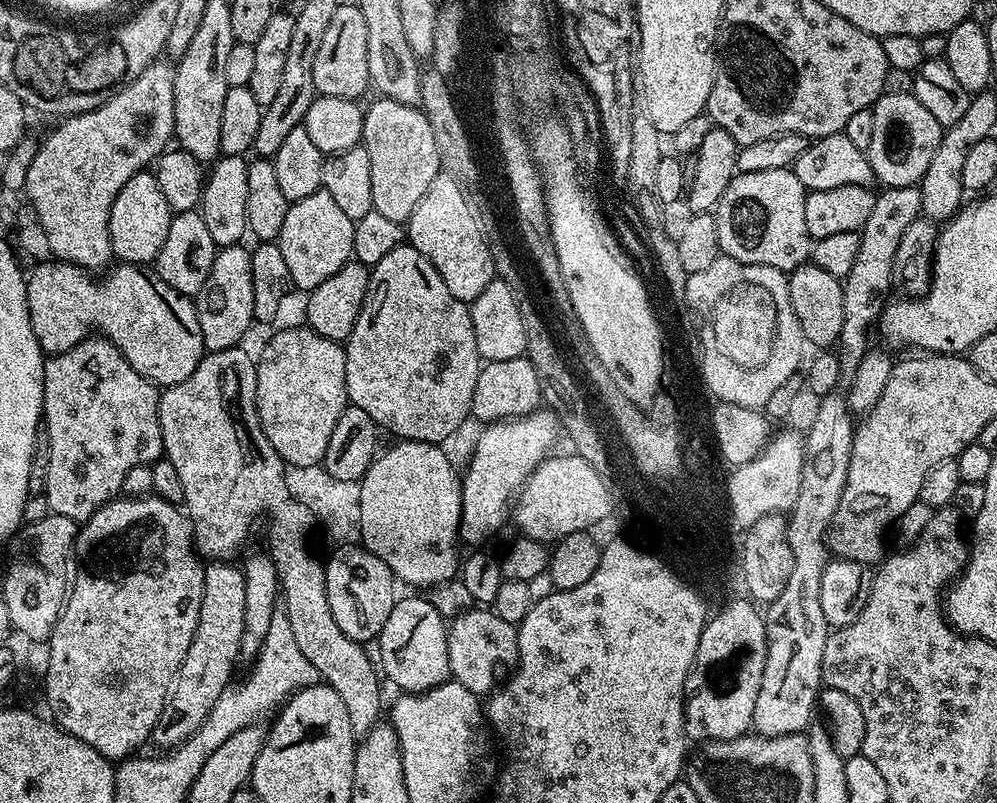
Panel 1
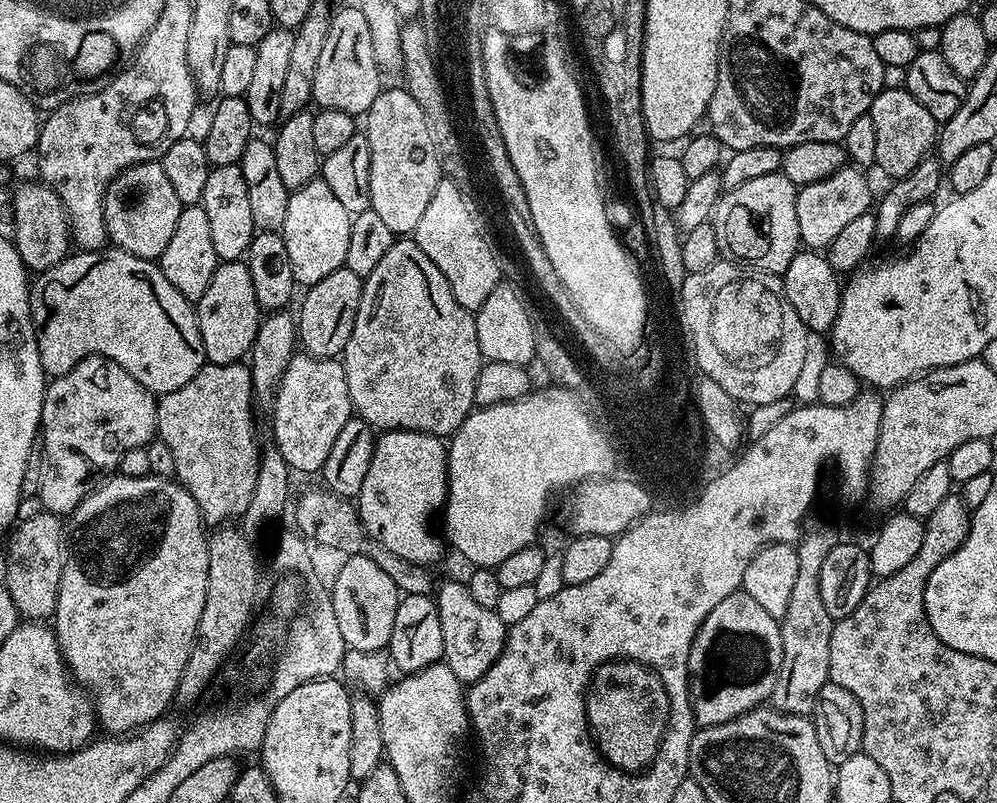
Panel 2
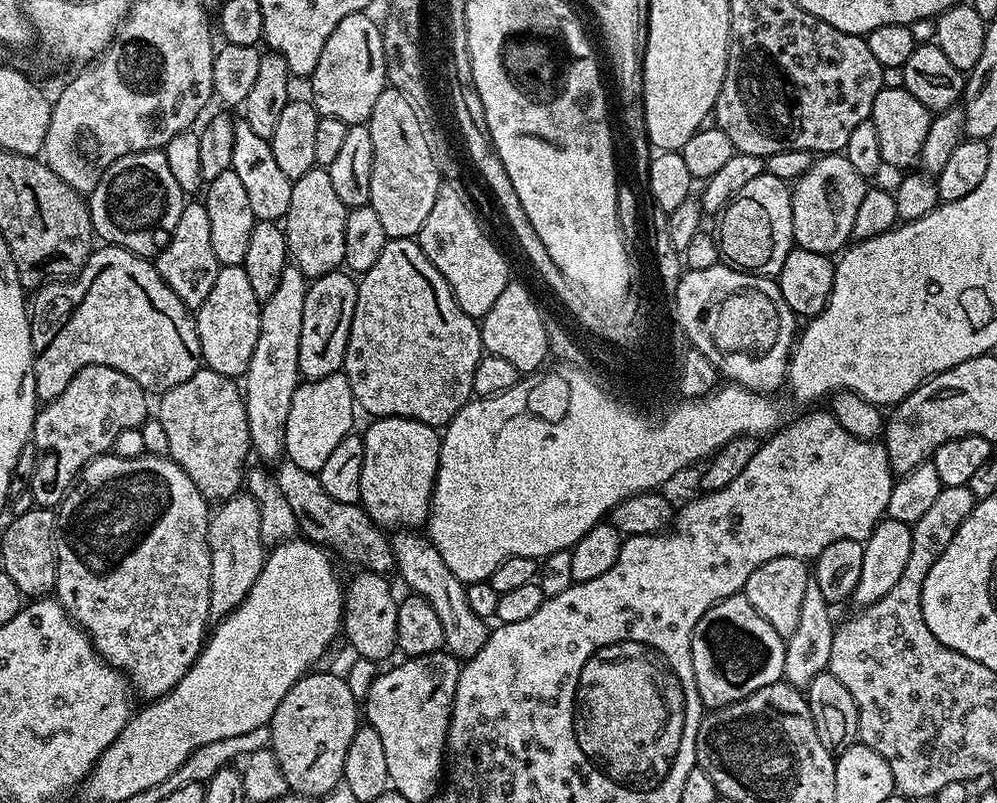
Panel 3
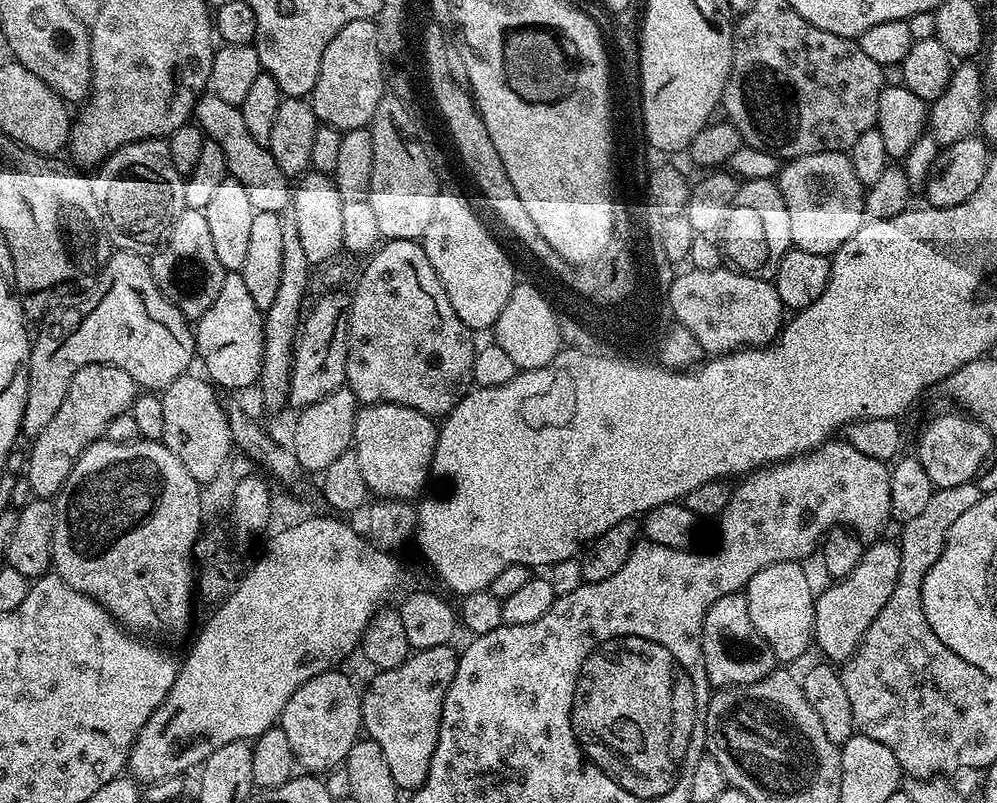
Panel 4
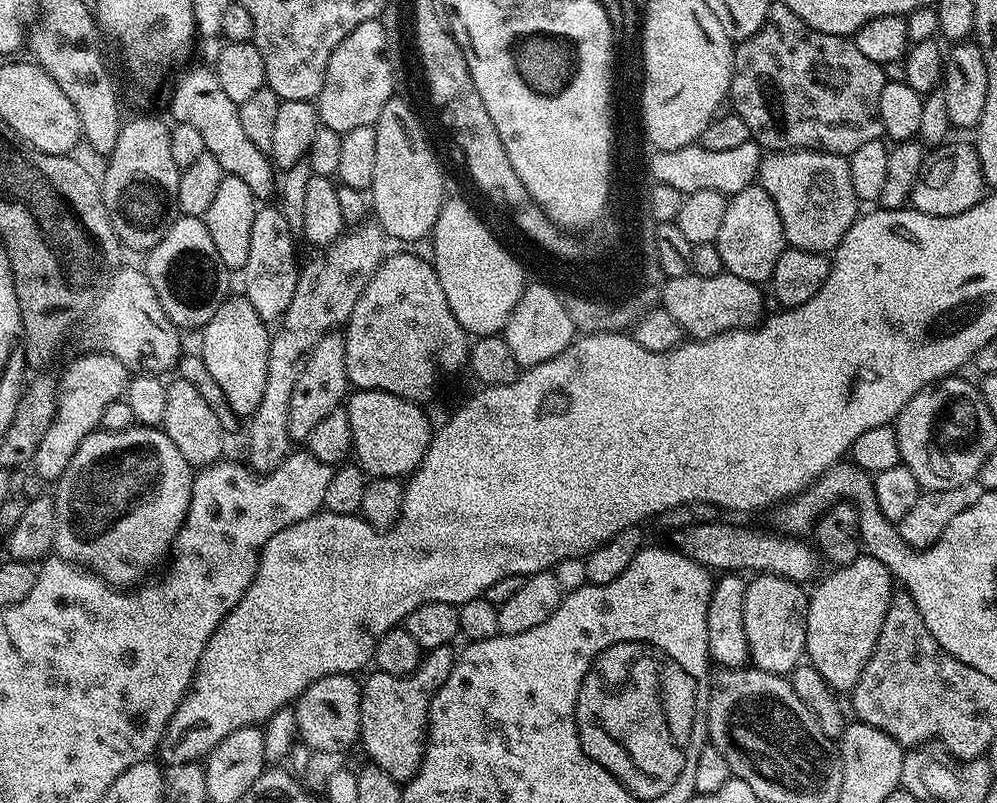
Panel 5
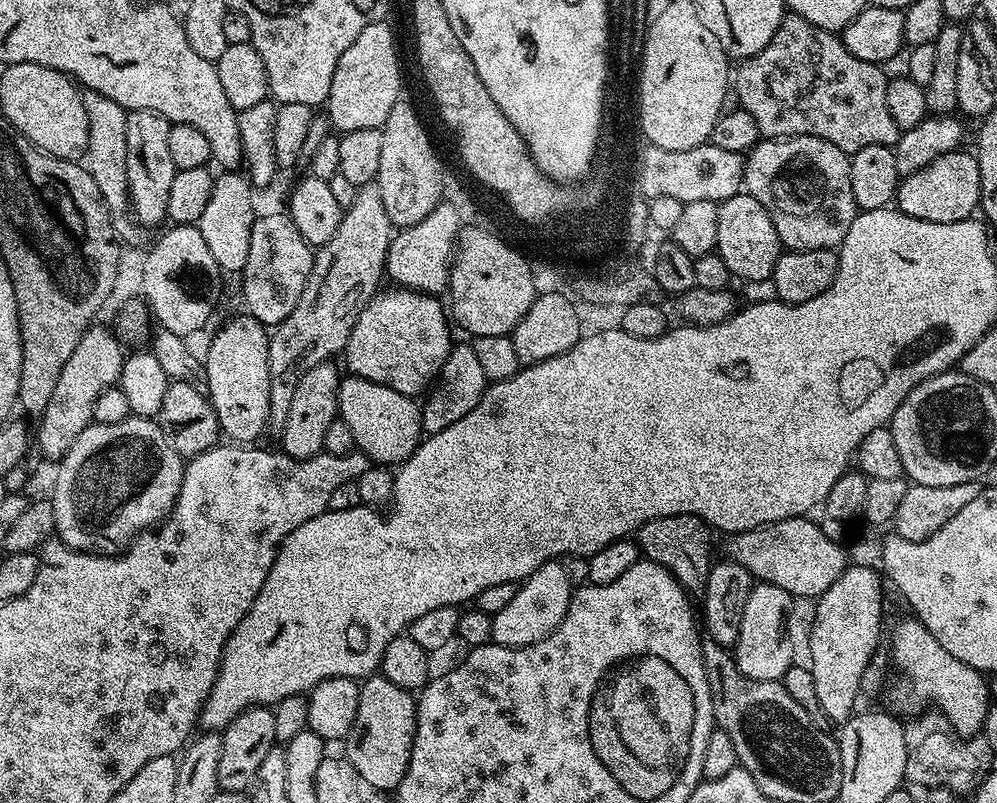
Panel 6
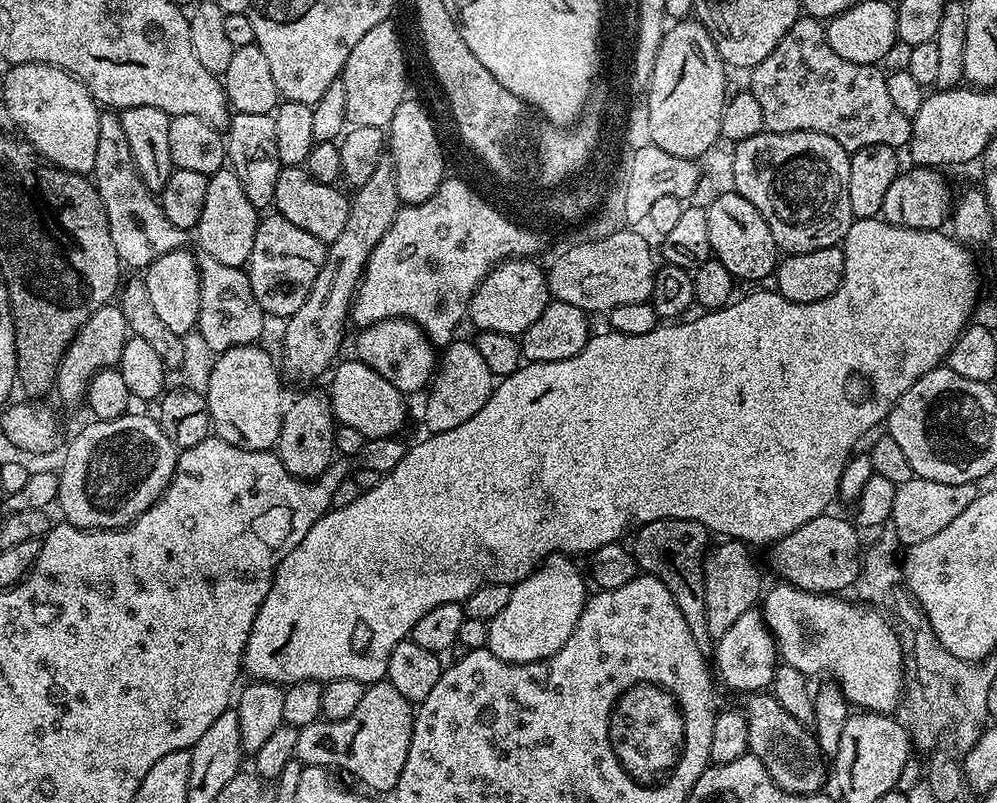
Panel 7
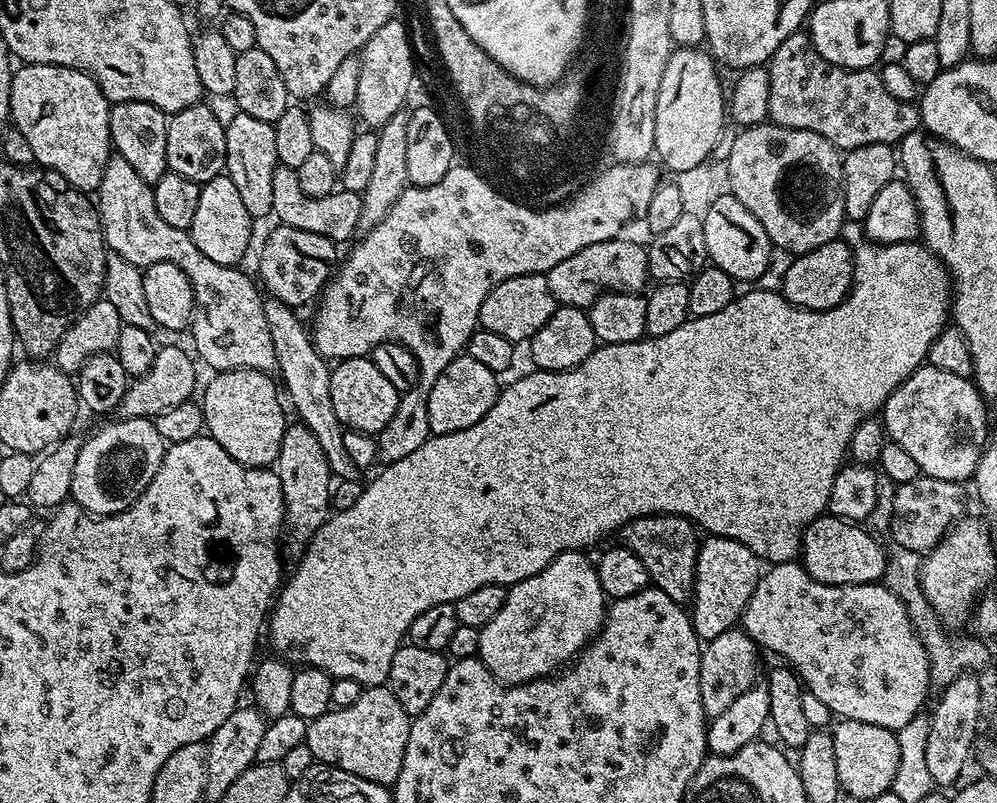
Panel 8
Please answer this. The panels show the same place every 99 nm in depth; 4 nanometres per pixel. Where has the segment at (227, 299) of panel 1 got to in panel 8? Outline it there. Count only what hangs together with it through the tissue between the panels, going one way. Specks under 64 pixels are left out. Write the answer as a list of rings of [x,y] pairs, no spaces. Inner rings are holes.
[[[257,368],[216,372],[213,377],[205,386],[204,400],[202,399],[207,435],[218,442],[218,446],[222,446],[222,450],[226,450],[230,458],[242,462],[248,468],[275,465],[282,450],[286,427],[285,405],[282,403],[282,392],[277,381],[269,373]]]

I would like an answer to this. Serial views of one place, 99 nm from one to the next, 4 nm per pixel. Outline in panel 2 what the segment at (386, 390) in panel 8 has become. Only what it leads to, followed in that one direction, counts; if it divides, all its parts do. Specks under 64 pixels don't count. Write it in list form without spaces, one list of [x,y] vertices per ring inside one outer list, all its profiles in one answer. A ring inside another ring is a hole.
[[[384,430],[376,436],[376,445],[370,458],[370,470],[366,470],[366,479],[358,497],[358,511],[364,528],[390,554],[406,558],[406,562],[421,566],[433,566],[440,560],[445,545],[441,537],[432,533],[428,519],[432,512],[439,513],[448,498],[448,450],[445,441],[439,436],[414,430]]]

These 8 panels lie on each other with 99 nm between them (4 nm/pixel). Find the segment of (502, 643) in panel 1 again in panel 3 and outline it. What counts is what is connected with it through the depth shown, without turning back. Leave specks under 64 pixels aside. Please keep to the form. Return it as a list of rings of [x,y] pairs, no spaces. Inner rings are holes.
[[[400,530],[391,537],[390,545],[396,559],[395,571],[400,572],[401,578],[412,587],[409,589],[415,595],[434,606],[434,614],[438,614],[442,622],[444,648],[461,662],[474,658],[474,654],[478,654],[478,650],[486,646],[490,628],[485,620],[474,614],[474,610],[470,610],[470,602],[466,602],[464,583],[454,578],[450,566],[442,562],[442,554],[438,554],[427,535],[416,530]]]

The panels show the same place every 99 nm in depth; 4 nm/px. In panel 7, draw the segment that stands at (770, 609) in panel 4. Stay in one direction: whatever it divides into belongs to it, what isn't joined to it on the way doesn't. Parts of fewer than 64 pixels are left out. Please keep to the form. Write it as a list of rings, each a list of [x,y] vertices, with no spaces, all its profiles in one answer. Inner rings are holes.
[[[751,608],[741,614],[738,622],[726,630],[726,634],[718,637],[714,644],[714,672],[728,688],[743,694],[763,692],[769,687],[776,673],[778,653],[776,640],[766,626],[763,611]]]

